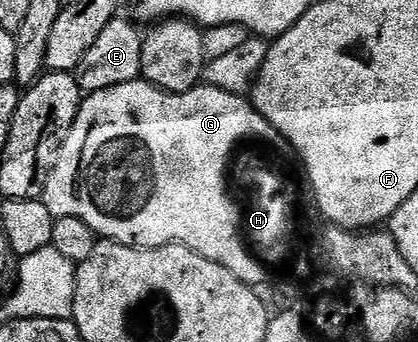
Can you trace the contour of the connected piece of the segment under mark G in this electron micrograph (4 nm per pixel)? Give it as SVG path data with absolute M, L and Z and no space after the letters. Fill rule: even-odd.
M141 78L134 82L126 82L122 86L110 86L110 90L98 90L85 95L80 102L80 109L76 115L74 126L62 146L62 154L58 154L58 166L54 166L54 174L50 174L50 182L46 182L46 190L42 197L44 205L50 210L52 217L65 216L66 218L82 218L90 230L96 232L97 237L105 240L116 240L131 248L161 248L167 244L184 244L192 248L202 258L220 264L230 274L238 277L243 284L260 286L261 273L259 268L244 255L236 238L236 204L244 204L244 200L252 200L252 184L264 176L260 168L284 168L284 143L288 139L257 110L251 99L235 92L218 90L207 86L197 86L188 92L163 92ZM234 148L240 148L236 156L240 161L232 160Z

